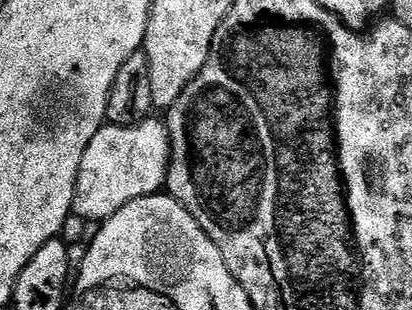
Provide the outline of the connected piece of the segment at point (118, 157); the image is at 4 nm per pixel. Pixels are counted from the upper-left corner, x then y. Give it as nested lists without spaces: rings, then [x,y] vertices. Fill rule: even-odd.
[[[156,118],[143,120],[141,124],[134,126],[118,126],[108,124],[90,138],[90,146],[86,146],[86,154],[82,154],[82,166],[78,170],[78,182],[76,193],[72,203],[72,211],[84,220],[96,220],[103,222],[109,220],[122,206],[134,202],[143,196],[157,195],[165,187],[168,178],[168,130],[163,123]]]

